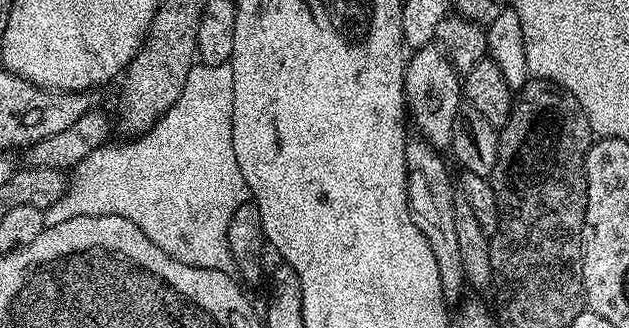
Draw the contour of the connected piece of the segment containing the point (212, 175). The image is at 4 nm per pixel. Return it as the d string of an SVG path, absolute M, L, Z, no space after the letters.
M195 63L180 98L147 132L125 142L92 150L74 167L64 195L42 213L46 227L81 216L123 216L136 222L173 260L230 272L234 259L228 250L228 222L251 195L232 150L229 64Z

